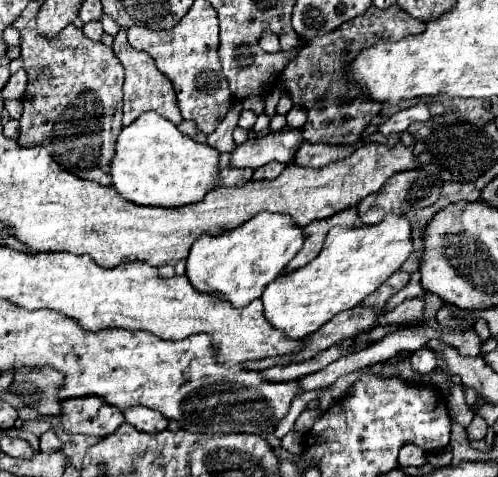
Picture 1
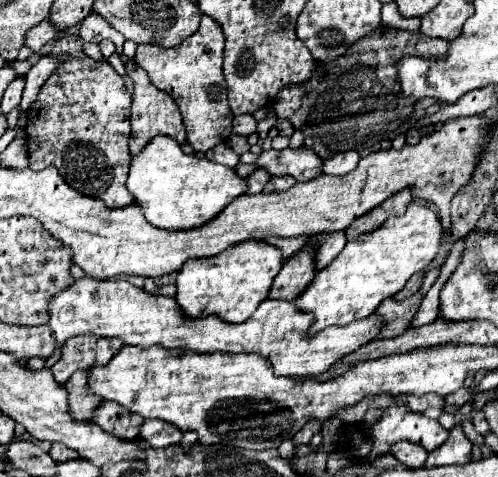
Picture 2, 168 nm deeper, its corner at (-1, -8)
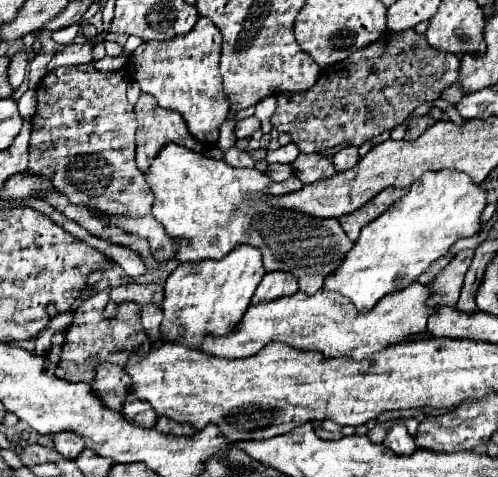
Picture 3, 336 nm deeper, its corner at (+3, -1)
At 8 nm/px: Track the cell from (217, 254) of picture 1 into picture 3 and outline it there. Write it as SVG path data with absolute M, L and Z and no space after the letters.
M240 245L218 261L204 259L196 263L180 263L164 285L162 335L168 341L182 343L192 349L198 349L204 335L226 335L246 313L264 275L262 253L250 245Z

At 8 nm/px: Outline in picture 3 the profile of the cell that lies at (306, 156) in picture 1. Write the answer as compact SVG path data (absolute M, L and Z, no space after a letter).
M344 147L332 157L332 163L334 163L336 171L352 169L356 165L356 161L358 161L358 149L356 147Z

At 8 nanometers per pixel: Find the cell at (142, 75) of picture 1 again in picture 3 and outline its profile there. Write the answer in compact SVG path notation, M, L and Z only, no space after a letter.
M142 93L138 103L134 105L134 113L138 119L136 165L140 171L148 169L150 161L166 143L178 143L194 151L204 149L200 141L194 141L194 137L188 135L188 129L180 113L156 105L156 99L152 95Z

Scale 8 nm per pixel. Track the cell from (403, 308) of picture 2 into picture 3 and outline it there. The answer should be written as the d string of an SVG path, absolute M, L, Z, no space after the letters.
M472 251L456 253L456 257L448 263L444 273L440 273L440 277L436 277L432 285L428 285L428 289L432 289L432 297L428 297L428 307L434 307L434 305L438 307L444 303L456 305L470 261L472 261Z

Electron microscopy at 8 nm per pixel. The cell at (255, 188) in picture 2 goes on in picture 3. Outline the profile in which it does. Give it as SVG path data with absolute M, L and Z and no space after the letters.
M274 163L274 165L270 165L270 167L268 167L266 175L268 175L272 181L284 181L284 179L288 179L288 177L292 175L292 169L290 169L290 165Z

